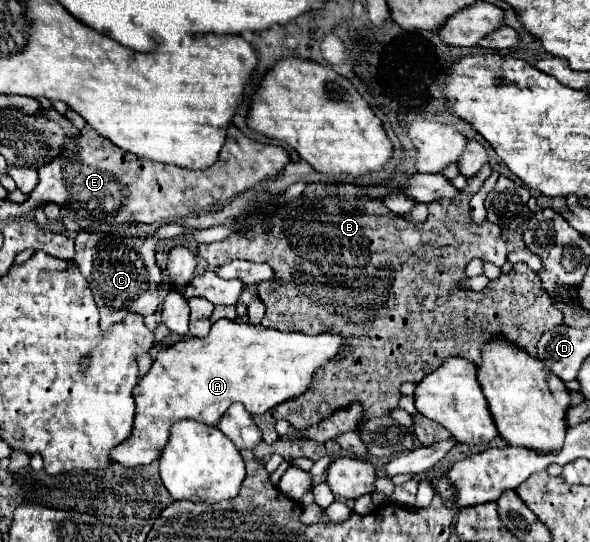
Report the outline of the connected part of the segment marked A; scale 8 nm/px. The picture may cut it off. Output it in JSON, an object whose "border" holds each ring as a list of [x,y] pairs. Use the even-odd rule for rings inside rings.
{"border":[[[217,320],[211,326],[211,332],[205,338],[183,338],[177,344],[161,350],[151,366],[151,370],[139,378],[139,384],[133,388],[135,400],[135,422],[131,436],[115,446],[109,454],[111,462],[117,462],[127,468],[151,464],[161,456],[163,446],[169,440],[169,428],[183,418],[193,418],[197,422],[205,422],[209,426],[217,426],[221,416],[233,402],[241,402],[251,416],[265,414],[273,406],[297,398],[305,392],[305,388],[313,382],[315,370],[331,360],[337,352],[341,352],[343,340],[337,334],[317,334],[307,336],[301,332],[279,332],[251,324],[237,324],[233,320]]]}

